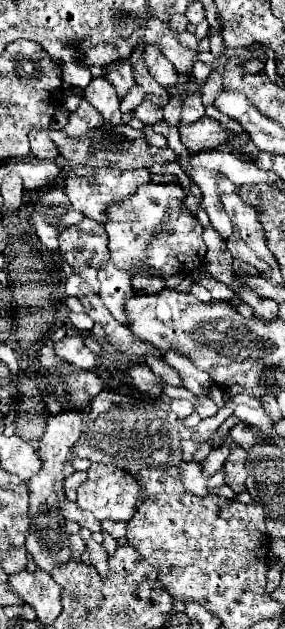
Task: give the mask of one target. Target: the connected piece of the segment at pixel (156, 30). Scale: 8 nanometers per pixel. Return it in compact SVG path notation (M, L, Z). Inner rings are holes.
M150 18L144 28L145 36L139 42L144 45L158 45L160 51L174 63L180 75L188 75L192 79L192 67L198 55L198 39L188 31L172 31L168 23Z

